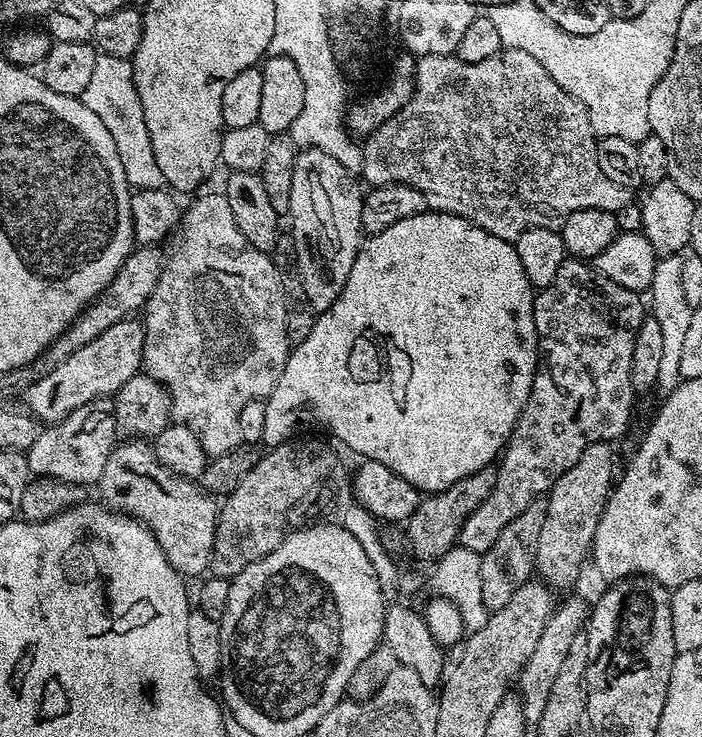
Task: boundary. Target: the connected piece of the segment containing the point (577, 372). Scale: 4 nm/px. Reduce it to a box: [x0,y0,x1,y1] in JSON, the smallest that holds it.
[459,258,646,554]

